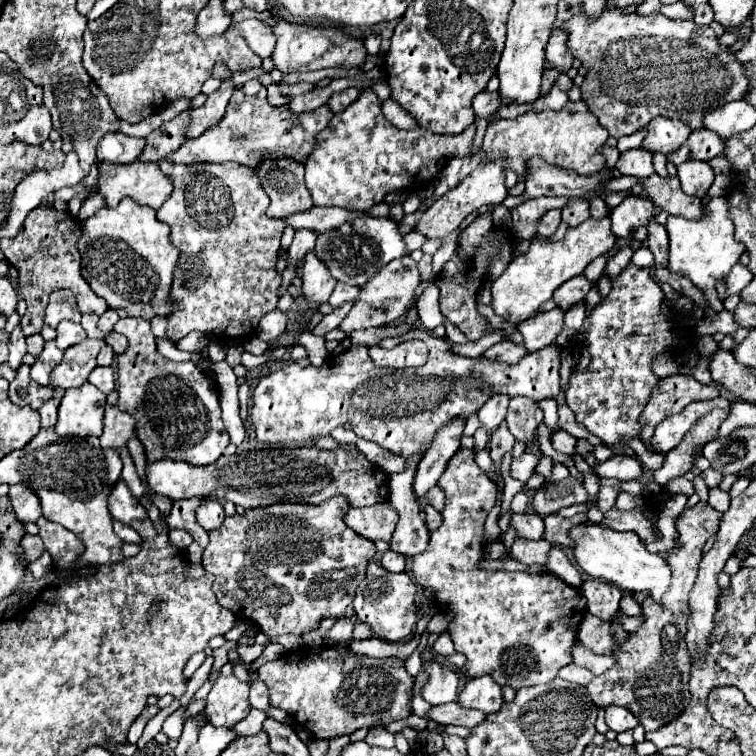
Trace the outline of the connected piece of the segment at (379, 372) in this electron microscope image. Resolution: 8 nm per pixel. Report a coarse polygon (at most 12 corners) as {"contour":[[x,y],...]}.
{"contour":[[367,347],[289,363],[253,389],[257,441],[303,447],[349,423],[409,459],[493,395],[555,399],[561,351],[425,365]]}

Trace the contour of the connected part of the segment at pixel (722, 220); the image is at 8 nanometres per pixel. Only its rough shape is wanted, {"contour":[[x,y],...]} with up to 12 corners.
{"contour":[[727,197],[701,219],[669,217],[669,271],[724,309],[715,283],[745,247]]}

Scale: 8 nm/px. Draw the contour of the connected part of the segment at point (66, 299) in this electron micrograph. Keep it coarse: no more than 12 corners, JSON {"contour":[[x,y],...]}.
{"contour":[[53,291],[45,325],[55,329],[63,319],[81,321],[75,295]]}

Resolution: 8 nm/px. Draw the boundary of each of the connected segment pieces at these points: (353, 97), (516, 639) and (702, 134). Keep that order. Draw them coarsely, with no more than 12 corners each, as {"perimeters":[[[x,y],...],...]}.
{"perimeters":[[[357,87],[333,93],[327,105],[341,113],[357,101]],[[471,449],[411,573],[471,677],[513,689],[573,661],[581,591],[479,567],[497,485]],[[693,131],[667,161],[711,161],[725,155],[725,139],[715,131]]]}

